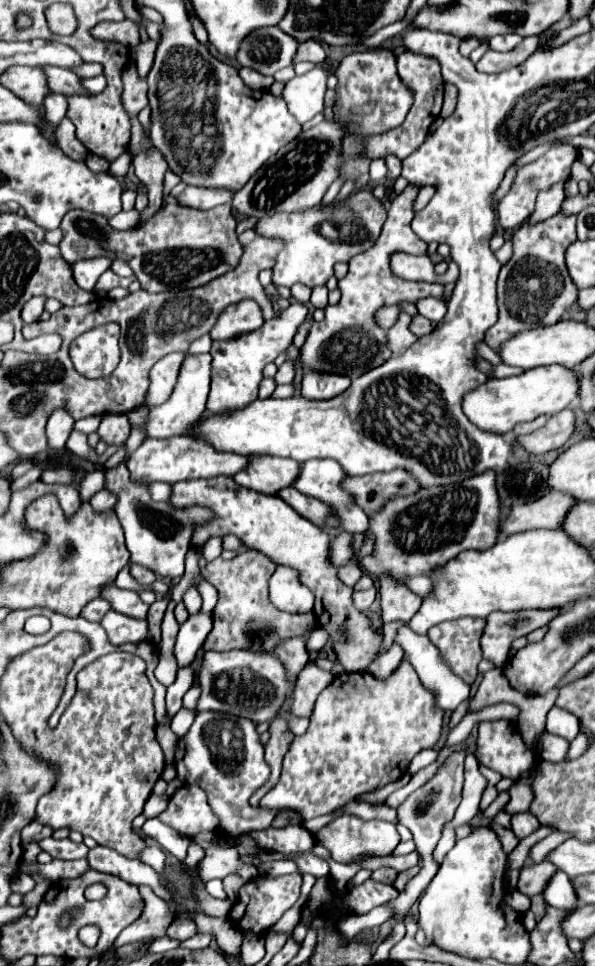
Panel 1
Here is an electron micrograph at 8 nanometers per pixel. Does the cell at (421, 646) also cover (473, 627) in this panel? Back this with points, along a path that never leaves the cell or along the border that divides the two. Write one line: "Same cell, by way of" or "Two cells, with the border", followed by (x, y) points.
Two cells, with the border (428, 635), (428, 638), (440, 649), (442, 656), (445, 656), (452, 670), (458, 676), (461, 676), (464, 682), (470, 685)

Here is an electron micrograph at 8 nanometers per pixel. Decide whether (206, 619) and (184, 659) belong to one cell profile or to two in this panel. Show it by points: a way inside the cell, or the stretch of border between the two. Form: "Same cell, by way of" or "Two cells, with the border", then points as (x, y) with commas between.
Same cell, by way of (193, 641)

